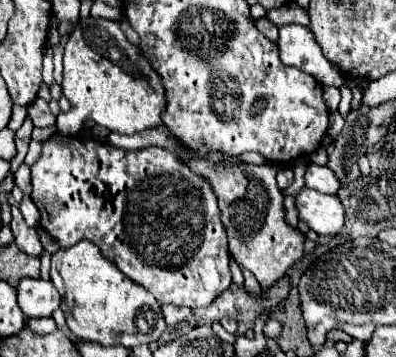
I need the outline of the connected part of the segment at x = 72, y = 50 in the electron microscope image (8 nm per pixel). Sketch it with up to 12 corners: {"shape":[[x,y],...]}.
{"shape":[[81,19],[65,45],[71,111],[113,133],[163,125],[163,81],[115,21]]}

